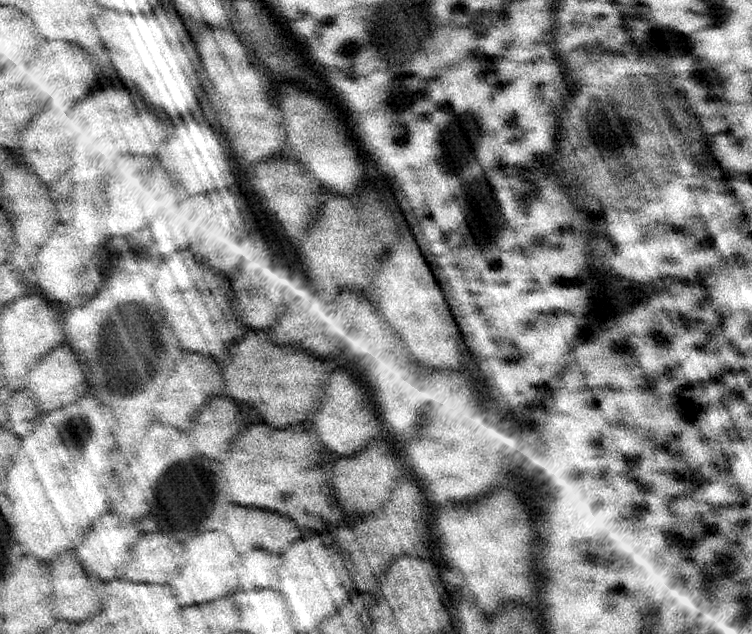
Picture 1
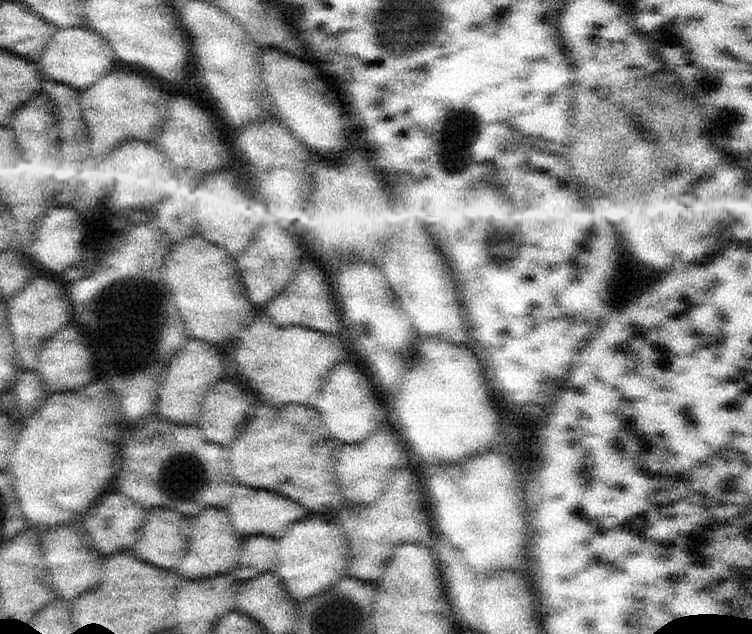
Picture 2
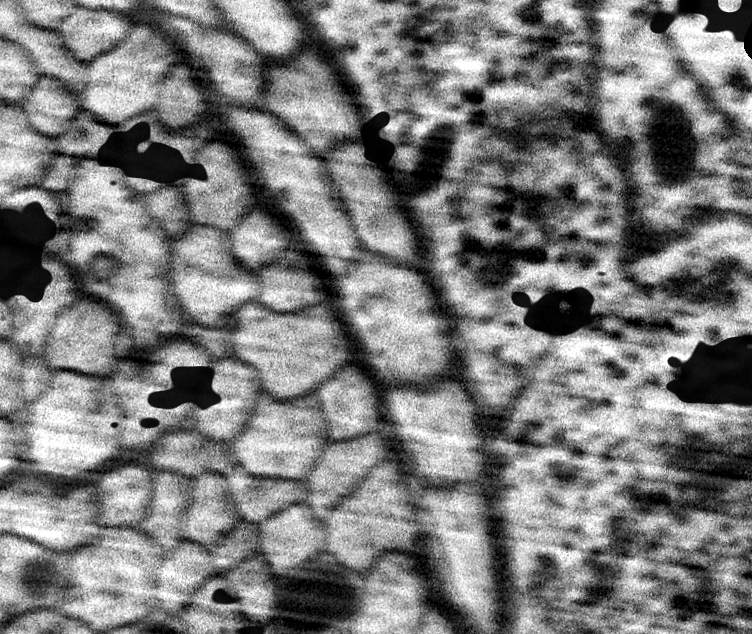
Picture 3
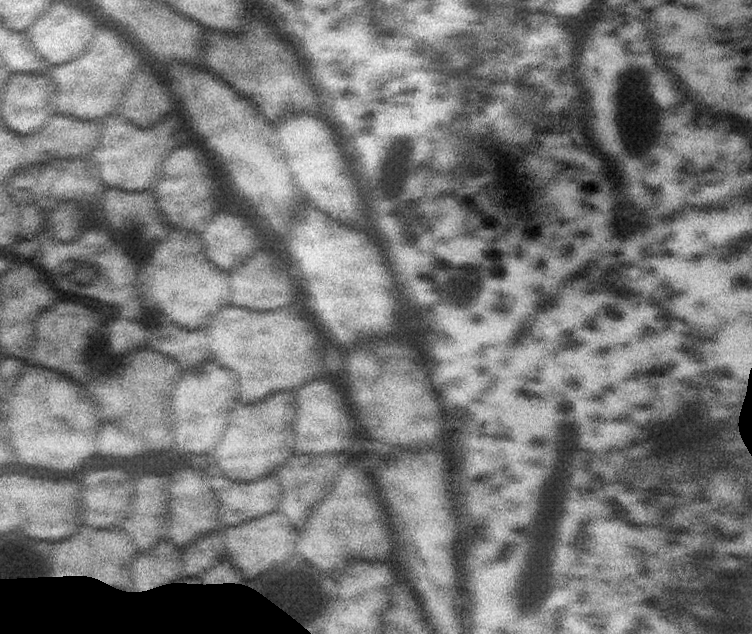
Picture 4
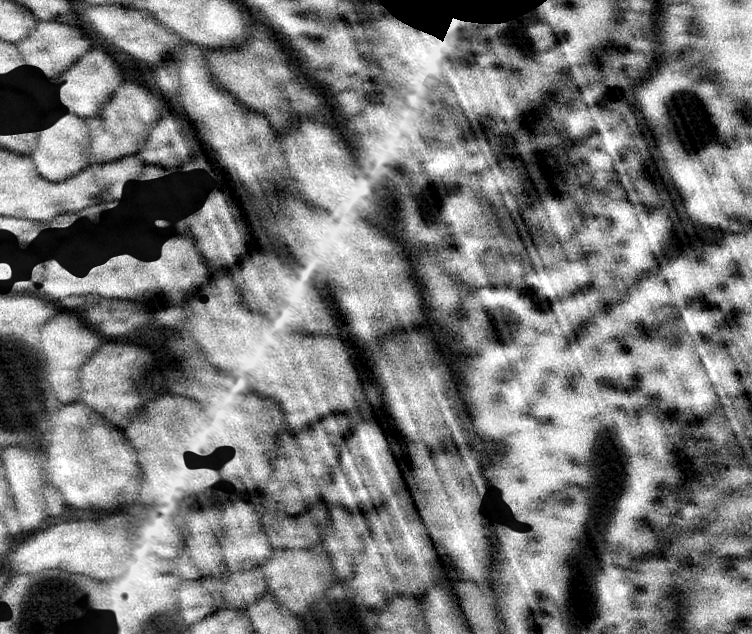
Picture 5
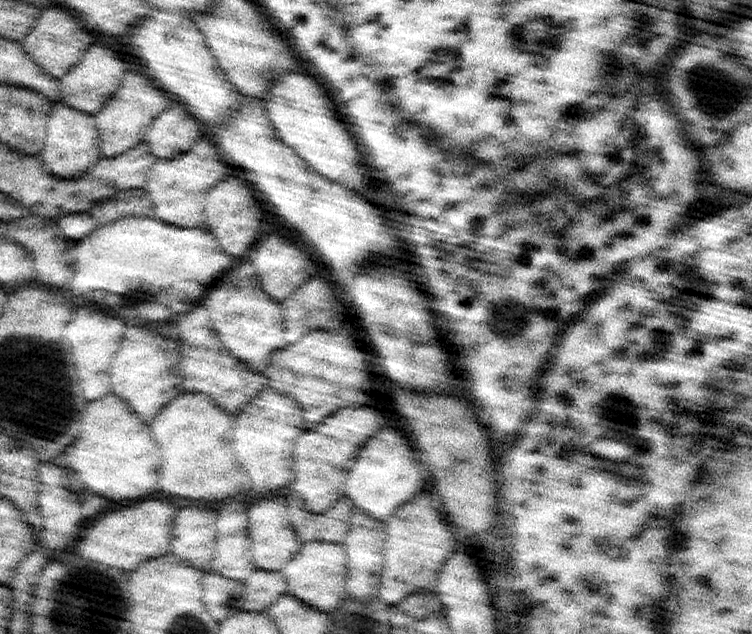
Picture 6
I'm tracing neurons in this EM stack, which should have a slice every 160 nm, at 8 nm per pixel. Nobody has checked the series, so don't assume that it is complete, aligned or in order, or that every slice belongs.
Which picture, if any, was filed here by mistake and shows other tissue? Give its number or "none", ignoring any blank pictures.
none

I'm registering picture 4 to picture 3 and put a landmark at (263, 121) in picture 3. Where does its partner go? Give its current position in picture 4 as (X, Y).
(232, 121)

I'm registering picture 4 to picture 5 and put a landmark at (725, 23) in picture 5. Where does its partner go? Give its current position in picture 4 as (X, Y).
(690, 0)

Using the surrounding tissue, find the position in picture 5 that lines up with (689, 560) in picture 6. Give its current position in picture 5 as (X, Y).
(669, 584)

